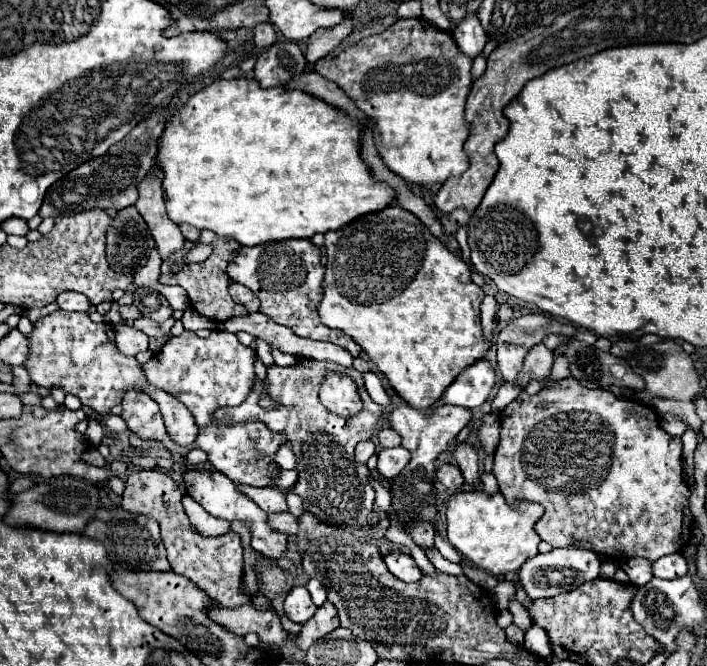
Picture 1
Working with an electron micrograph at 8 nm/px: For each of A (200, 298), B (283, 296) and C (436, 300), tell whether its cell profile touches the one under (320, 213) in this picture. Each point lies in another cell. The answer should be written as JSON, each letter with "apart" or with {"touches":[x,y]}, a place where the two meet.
{"A":{"touches":[220,235]},"B":{"touches":[275,240]},"C":{"touches":[358,218]}}

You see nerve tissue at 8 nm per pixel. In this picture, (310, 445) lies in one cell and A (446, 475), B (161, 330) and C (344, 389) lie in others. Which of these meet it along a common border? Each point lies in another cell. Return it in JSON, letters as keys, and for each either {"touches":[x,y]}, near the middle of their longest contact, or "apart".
{"A":"apart","B":"apart","C":{"touches":[335,412]}}

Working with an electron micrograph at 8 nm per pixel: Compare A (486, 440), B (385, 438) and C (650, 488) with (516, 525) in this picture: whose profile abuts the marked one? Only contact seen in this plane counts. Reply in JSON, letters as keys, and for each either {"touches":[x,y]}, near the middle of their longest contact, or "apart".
{"A":"apart","B":"apart","C":{"touches":[529,501]}}

